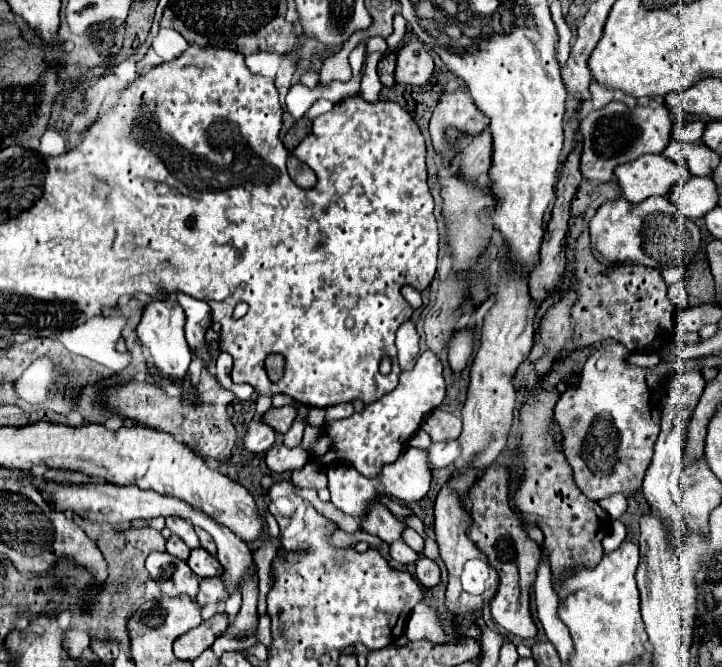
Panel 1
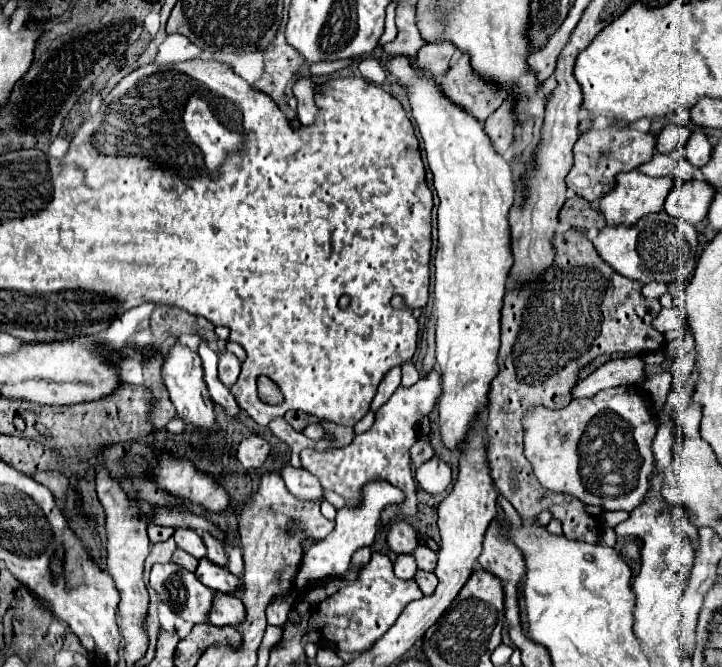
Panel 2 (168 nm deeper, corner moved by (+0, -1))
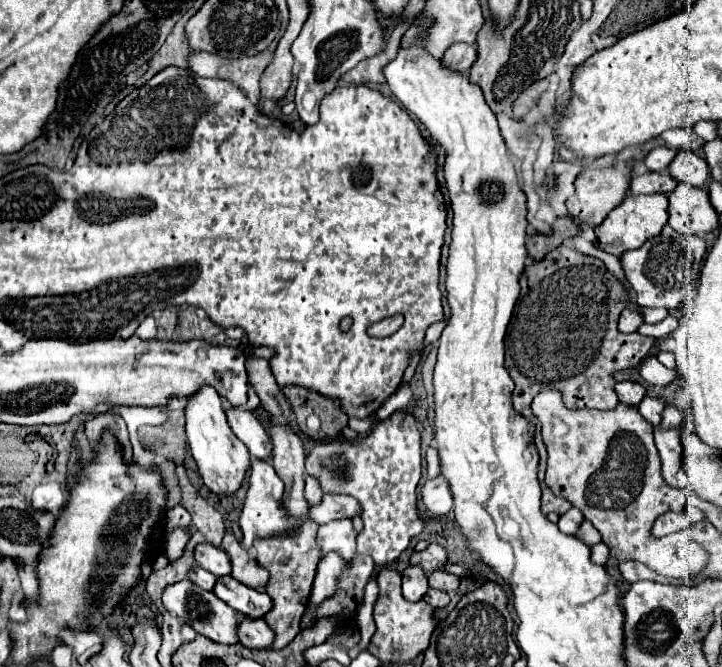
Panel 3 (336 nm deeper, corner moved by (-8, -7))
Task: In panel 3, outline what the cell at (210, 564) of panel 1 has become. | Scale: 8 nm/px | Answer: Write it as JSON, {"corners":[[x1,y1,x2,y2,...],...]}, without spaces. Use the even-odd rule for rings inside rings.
{"corners":[[232,576,218,578,214,594,232,606,236,612,248,618,264,618,272,610,272,598,266,592,258,592,234,580]]}

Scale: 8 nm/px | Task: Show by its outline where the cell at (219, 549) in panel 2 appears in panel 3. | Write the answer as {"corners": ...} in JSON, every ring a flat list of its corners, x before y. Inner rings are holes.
{"corners":[[232,534,224,536,222,548,228,552,228,556,232,560,232,576,238,582,242,582,242,584,246,584,248,588,254,588,254,590,266,588,268,570,258,566,258,562,250,558,248,550]]}

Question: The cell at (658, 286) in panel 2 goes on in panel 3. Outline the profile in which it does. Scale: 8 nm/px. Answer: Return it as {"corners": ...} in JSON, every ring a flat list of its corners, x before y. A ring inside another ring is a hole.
{"corners":[[624,310,622,314,620,314,620,322,618,322,618,330,620,332,624,332,624,334,632,334,632,332,636,332,638,328,640,328,640,324,642,324,642,316,636,312,632,312,632,310]]}

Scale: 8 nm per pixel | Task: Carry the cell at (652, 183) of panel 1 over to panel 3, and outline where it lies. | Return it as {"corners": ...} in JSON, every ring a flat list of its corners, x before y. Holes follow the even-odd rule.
{"corners":[[654,194,654,196,626,196,622,200,620,206,616,206,606,220,596,228,596,246,604,252,614,254,616,258,620,258,626,250,632,248,640,248,646,240,658,236,668,220,666,214,666,206,668,206,668,198,664,194]]}

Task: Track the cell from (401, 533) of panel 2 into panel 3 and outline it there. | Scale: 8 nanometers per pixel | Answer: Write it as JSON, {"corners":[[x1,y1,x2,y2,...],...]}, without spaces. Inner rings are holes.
{"corners":[[430,544,426,550,422,552,414,552,410,558,410,564,418,564,424,568,424,572,432,572,432,570,442,570,448,564,448,554,442,546,438,544]]}

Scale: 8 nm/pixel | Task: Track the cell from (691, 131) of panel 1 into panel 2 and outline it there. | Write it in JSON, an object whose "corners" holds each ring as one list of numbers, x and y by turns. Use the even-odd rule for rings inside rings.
{"corners":[[668,124,658,134,658,152,674,152,676,148,686,144,686,138,690,138,692,130,688,130,682,124]]}

